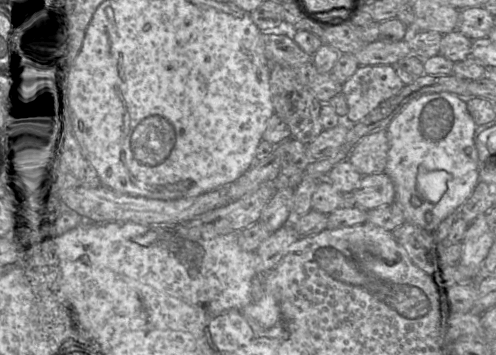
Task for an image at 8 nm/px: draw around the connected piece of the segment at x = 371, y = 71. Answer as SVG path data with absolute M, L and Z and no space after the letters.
M360 65L354 75L342 85L342 93L348 105L344 122L351 125L361 121L382 103L399 94L404 86L395 66Z

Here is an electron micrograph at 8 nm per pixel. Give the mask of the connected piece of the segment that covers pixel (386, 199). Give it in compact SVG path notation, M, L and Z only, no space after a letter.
M385 172L362 176L354 192L357 206L365 211L395 202L395 187Z

